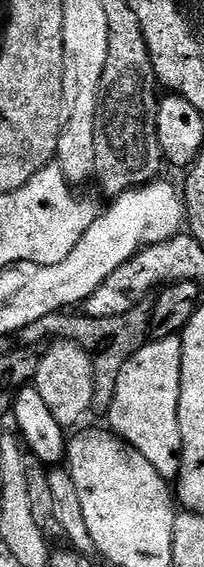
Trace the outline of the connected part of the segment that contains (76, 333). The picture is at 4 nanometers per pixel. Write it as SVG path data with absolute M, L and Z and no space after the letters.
M148 303L136 305L126 315L118 315L110 319L94 319L83 315L68 317L72 315L67 312L51 313L42 315L42 319L30 323L30 327L22 327L18 341L24 347L37 347L36 345L40 344L43 346L53 339L75 341L77 345L81 345L94 358L96 370L96 396L92 399L91 412L104 415L107 414L110 403L114 399L114 387L118 383L118 375L122 367L150 340L148 328L151 314L152 306Z

